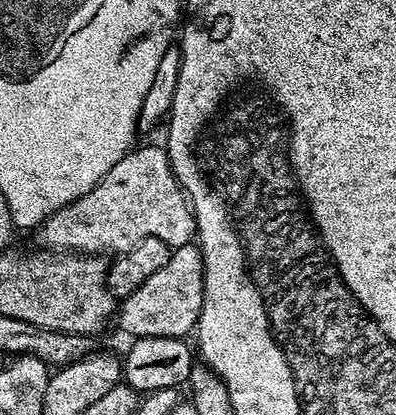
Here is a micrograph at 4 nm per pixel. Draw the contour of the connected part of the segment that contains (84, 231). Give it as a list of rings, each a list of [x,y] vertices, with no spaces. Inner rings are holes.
[[[141,145],[126,153],[81,199],[61,207],[42,222],[48,250],[99,255],[102,249],[108,249],[111,255],[118,255],[128,253],[140,237],[161,239],[172,249],[192,244],[195,214],[179,188],[166,148]]]

